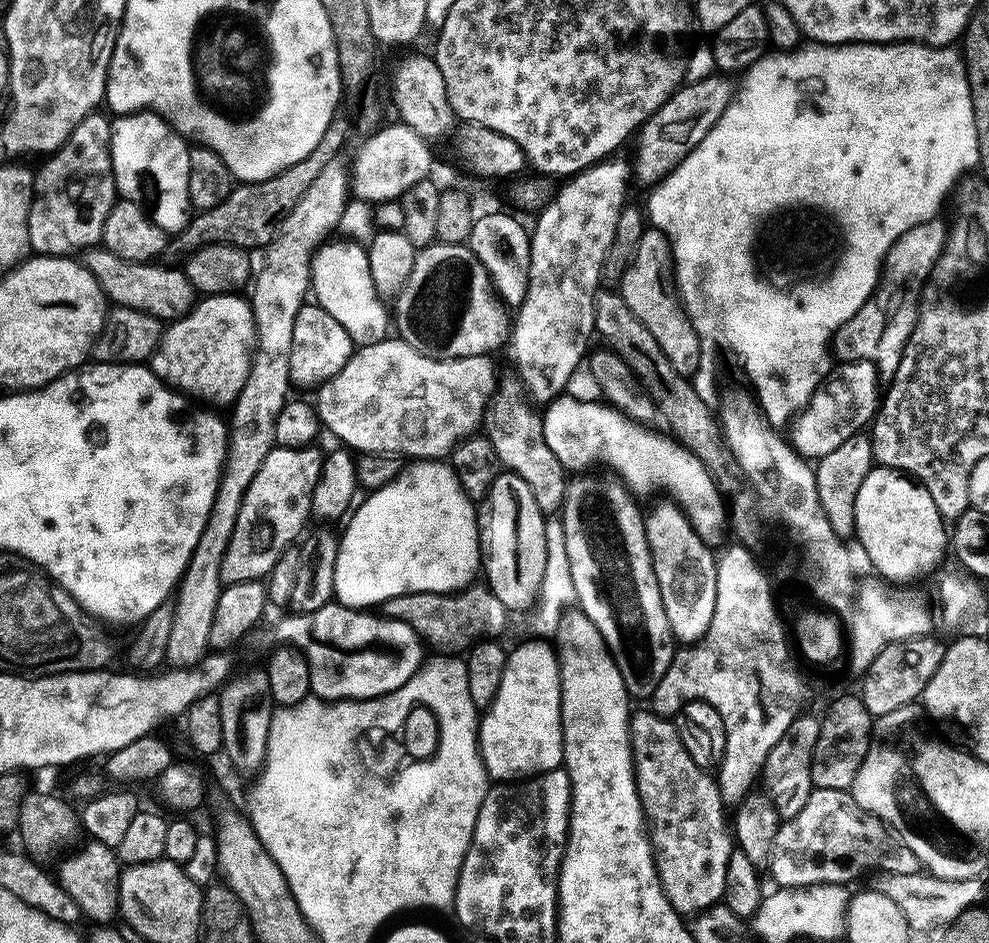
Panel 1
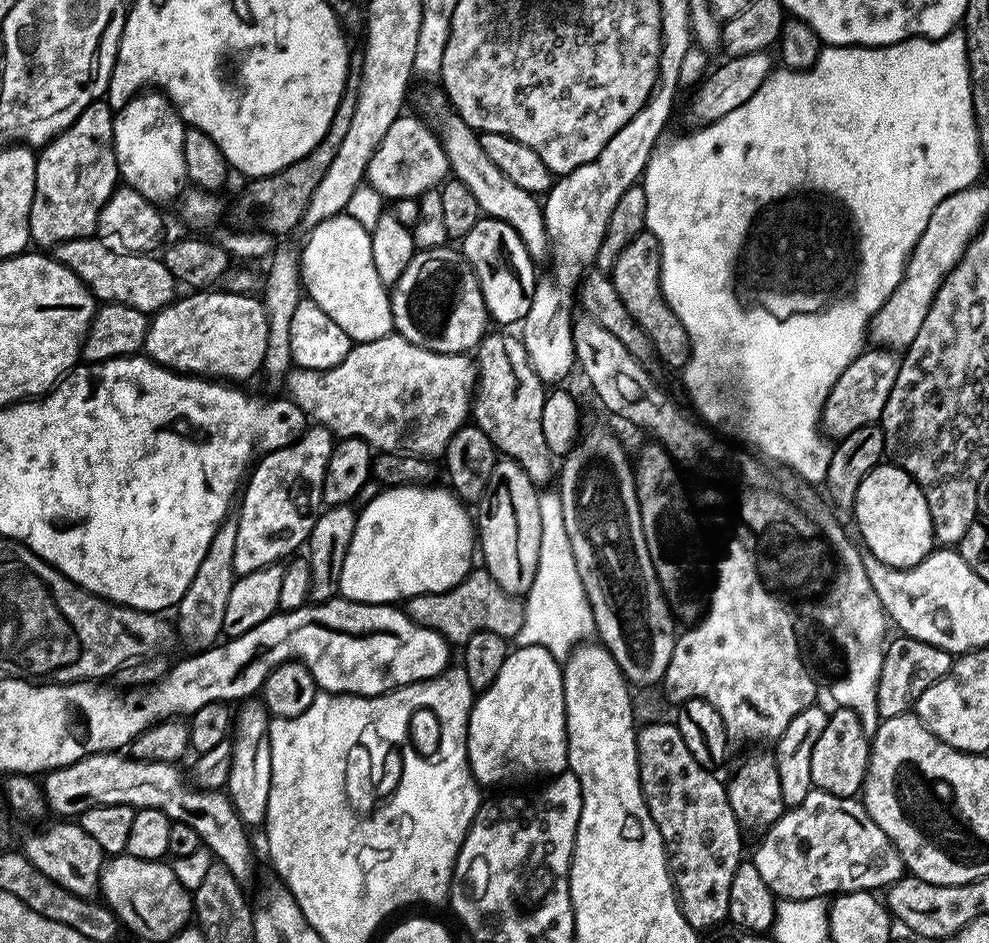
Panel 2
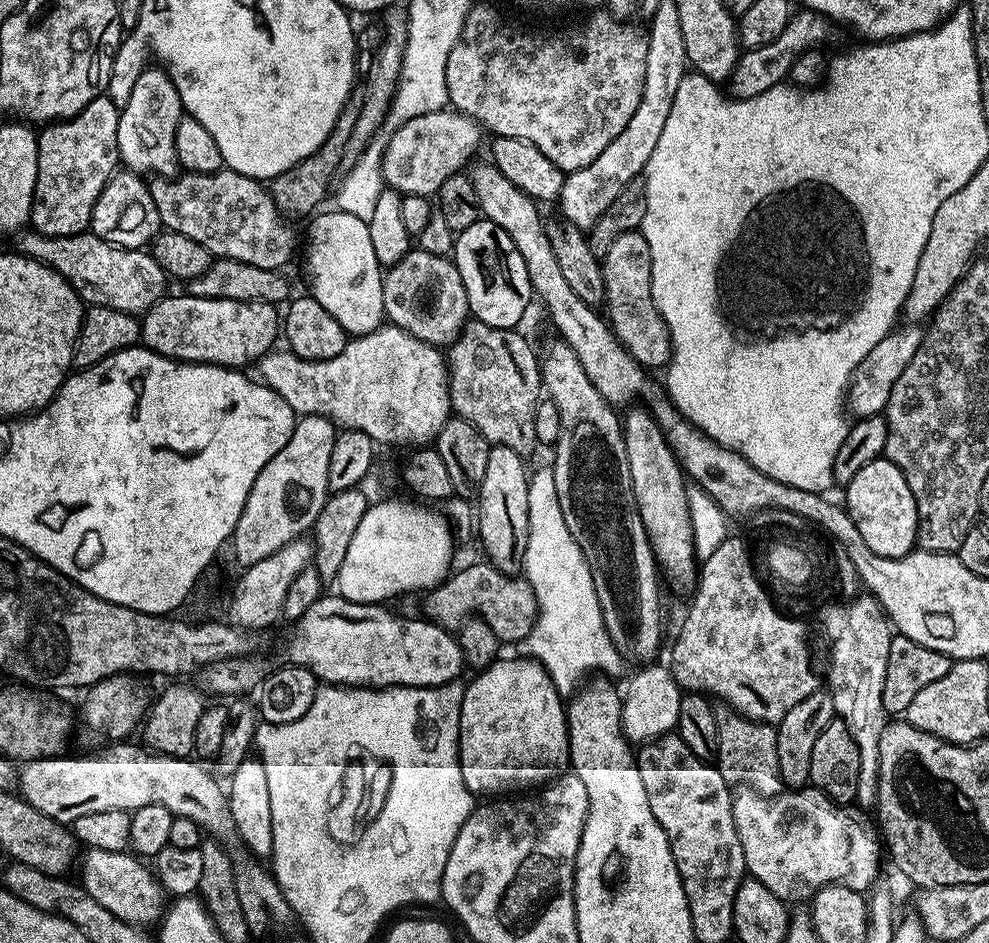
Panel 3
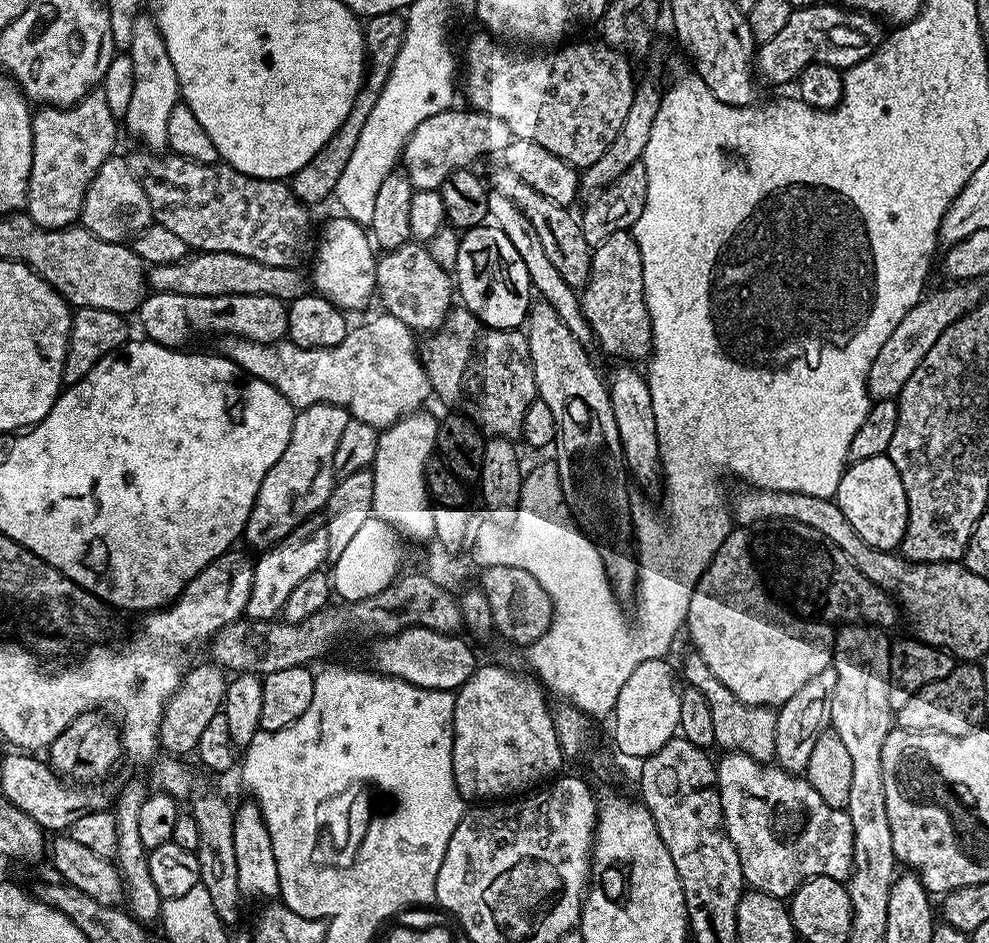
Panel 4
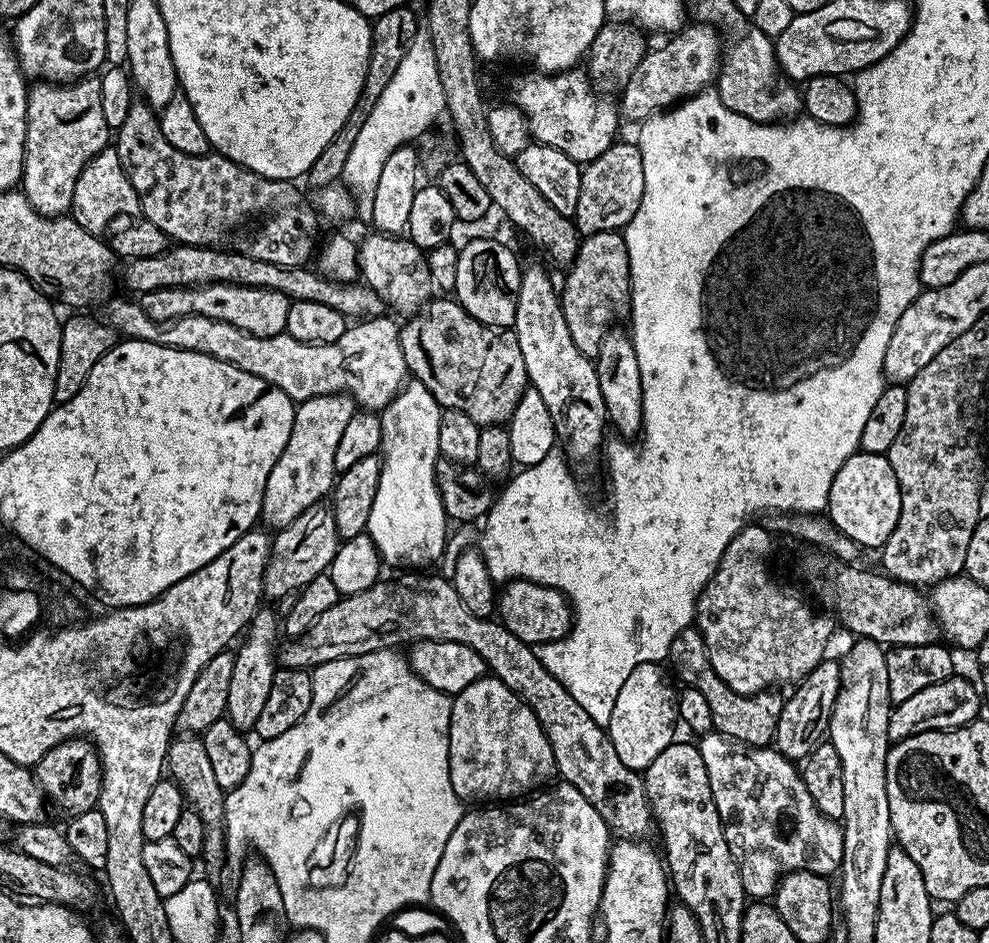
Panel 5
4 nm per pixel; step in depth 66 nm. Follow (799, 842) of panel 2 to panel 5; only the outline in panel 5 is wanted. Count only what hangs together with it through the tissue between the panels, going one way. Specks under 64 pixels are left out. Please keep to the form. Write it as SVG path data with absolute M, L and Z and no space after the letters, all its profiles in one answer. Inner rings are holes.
M715 730L703 733L698 747L702 762L706 762L712 801L714 806L718 806L718 814L724 823L726 842L730 846L730 854L734 854L745 897L756 902L775 897L780 877L787 872L813 872L828 878L831 872L833 875L839 869L844 849L844 829L814 806L814 798L810 798L810 790L806 790L801 769L793 761L787 760L775 747L751 748Z

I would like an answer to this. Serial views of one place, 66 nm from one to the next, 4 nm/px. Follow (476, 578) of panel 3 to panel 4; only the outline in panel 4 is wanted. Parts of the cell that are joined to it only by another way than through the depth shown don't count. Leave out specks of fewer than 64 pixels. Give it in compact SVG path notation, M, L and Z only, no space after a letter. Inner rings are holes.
M490 566L479 573L479 587L490 602L493 629L501 632L512 644L527 646L538 642L552 621L550 594L546 594L544 584L526 570L518 566Z

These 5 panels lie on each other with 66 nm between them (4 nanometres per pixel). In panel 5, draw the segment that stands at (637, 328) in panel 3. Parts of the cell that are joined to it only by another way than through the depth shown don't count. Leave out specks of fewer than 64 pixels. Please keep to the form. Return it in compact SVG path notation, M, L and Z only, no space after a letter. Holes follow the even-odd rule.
M599 232L583 237L576 257L567 265L564 276L564 288L559 289L562 314L566 318L566 327L570 329L570 338L582 354L596 357L600 339L613 323L612 315L630 300L630 266L626 242L620 232Z

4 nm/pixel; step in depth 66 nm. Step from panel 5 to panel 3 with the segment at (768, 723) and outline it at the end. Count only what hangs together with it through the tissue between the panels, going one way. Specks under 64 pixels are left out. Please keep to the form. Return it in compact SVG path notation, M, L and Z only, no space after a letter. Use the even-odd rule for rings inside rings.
M723 702L717 703L715 710L718 722L718 750L715 763L719 767L722 778L732 786L739 784L747 786L758 796L778 795L782 791L782 781L778 770L776 728L762 720L748 720L740 712L732 711Z

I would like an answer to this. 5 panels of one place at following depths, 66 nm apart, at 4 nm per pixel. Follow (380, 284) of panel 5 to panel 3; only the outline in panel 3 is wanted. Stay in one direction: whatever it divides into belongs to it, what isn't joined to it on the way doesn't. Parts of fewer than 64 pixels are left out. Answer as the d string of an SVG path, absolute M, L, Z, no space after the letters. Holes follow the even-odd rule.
M409 250L383 273L383 280L384 315L395 327L433 346L451 345L460 335L470 313L462 274L449 257Z

